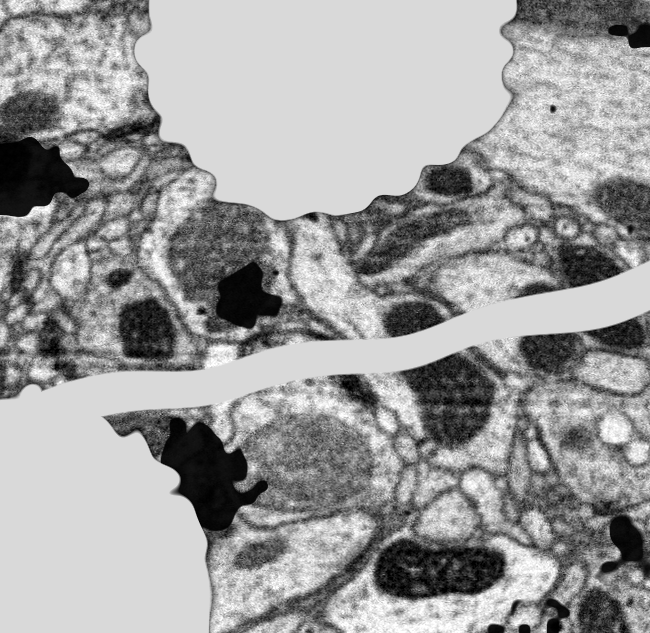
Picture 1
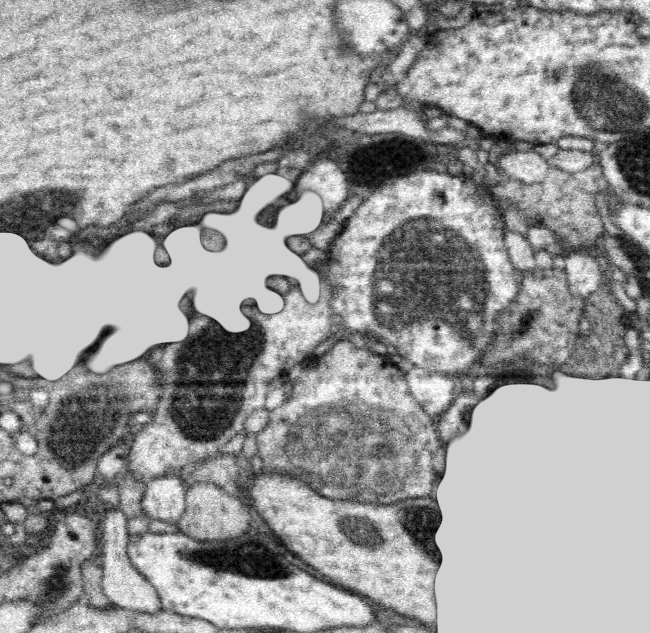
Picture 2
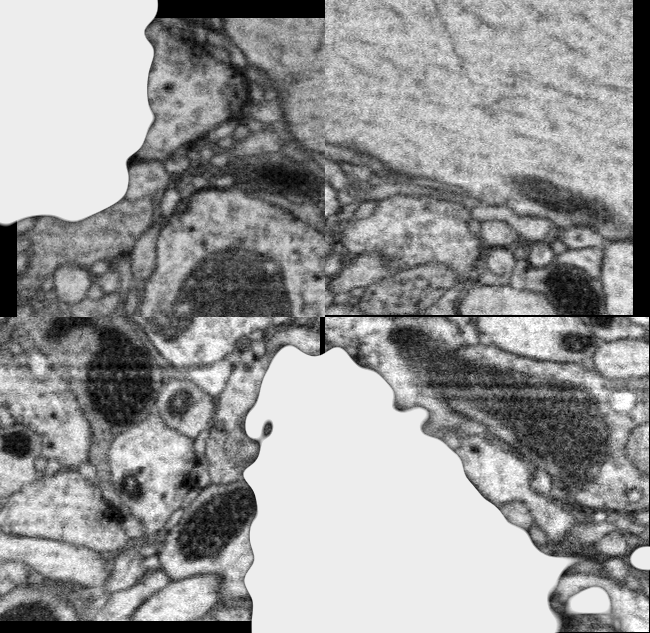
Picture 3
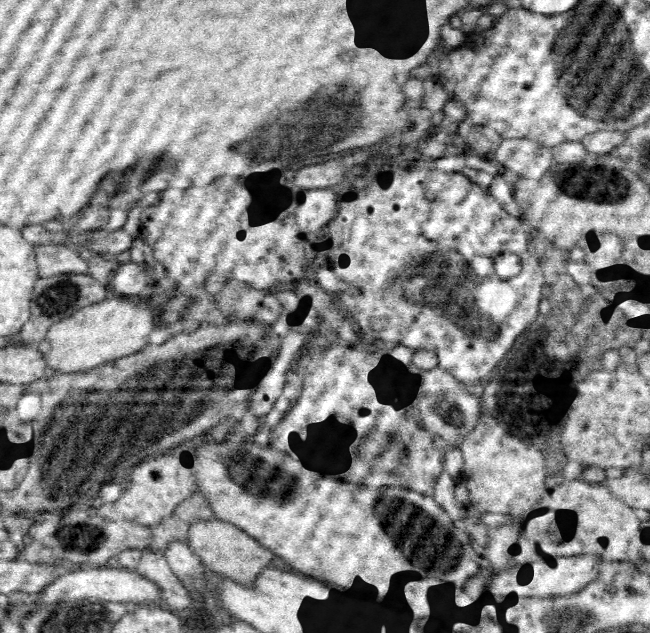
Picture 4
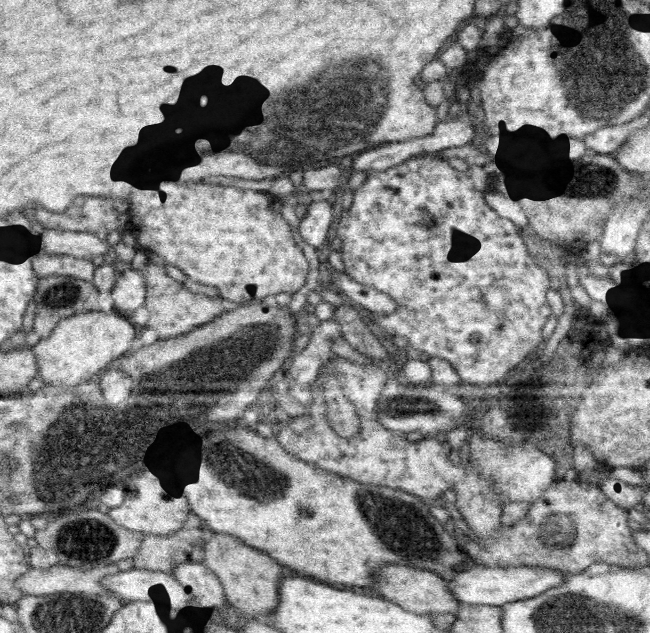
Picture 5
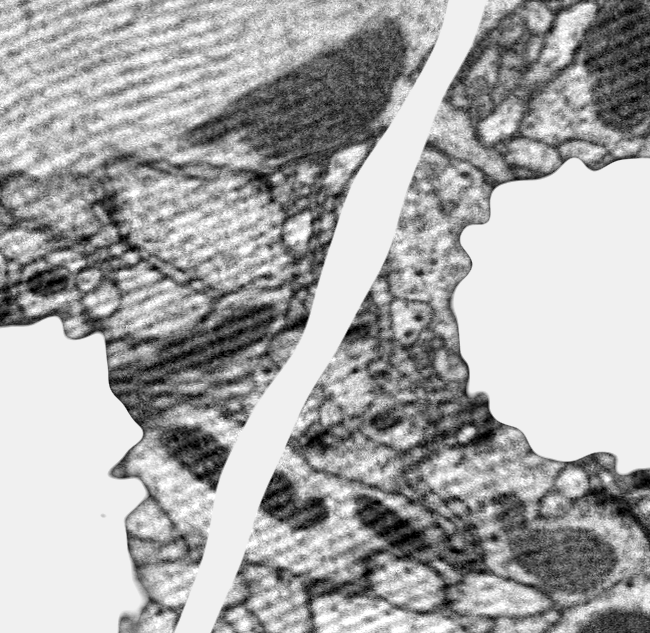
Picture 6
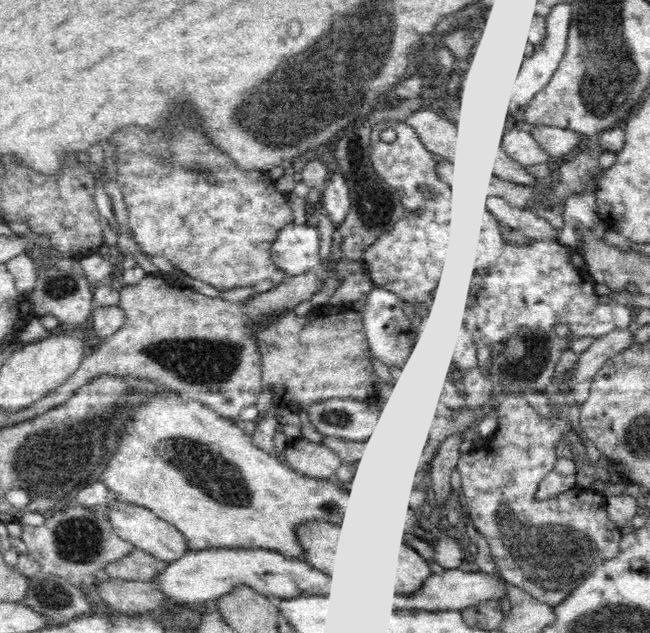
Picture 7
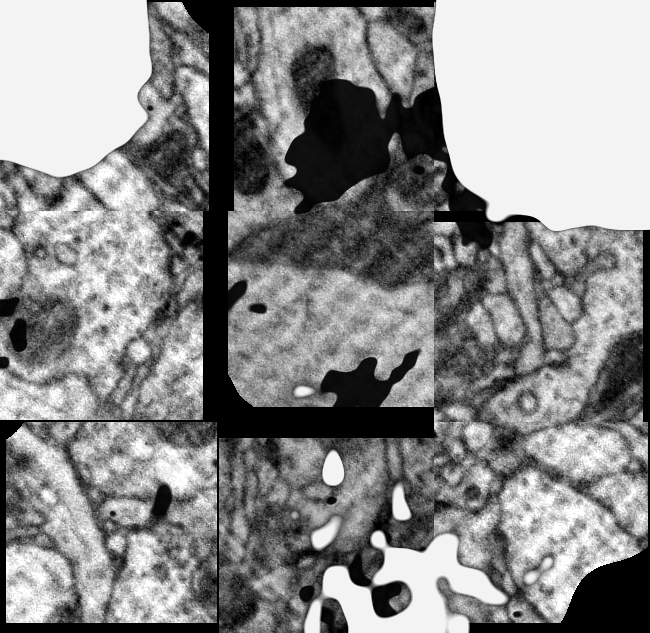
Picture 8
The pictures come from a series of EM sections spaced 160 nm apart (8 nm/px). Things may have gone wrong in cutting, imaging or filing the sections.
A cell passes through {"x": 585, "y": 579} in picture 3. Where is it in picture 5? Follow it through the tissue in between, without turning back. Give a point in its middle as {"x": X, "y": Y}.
{"x": 135, "y": 585}

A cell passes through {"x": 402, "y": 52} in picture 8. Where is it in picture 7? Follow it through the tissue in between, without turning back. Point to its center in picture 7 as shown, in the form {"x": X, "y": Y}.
{"x": 141, "y": 527}

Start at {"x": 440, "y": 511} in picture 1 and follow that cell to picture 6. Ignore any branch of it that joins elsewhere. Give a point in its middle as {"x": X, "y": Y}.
{"x": 279, "y": 599}

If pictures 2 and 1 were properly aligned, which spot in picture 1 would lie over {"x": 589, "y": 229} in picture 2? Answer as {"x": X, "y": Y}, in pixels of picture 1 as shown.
{"x": 57, "y": 217}

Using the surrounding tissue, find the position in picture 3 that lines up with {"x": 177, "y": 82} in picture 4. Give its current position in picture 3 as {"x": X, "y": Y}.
{"x": 454, "y": 80}

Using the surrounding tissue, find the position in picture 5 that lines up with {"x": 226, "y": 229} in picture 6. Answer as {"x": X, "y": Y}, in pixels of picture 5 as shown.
{"x": 241, "y": 235}

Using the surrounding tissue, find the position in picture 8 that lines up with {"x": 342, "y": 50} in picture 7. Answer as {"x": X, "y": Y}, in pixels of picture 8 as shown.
{"x": 339, "y": 245}

